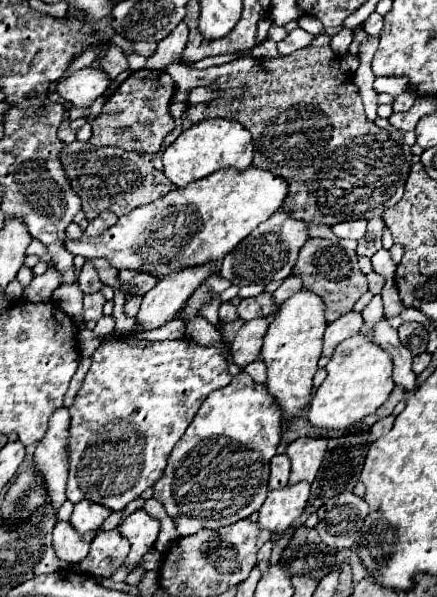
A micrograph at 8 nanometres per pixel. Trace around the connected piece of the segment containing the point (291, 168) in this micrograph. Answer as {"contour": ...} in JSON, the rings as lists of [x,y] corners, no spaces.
{"contour":[[[325,33],[315,35],[313,43],[285,57],[257,59],[241,57],[231,63],[209,67],[209,69],[189,69],[183,63],[167,65],[167,73],[173,77],[177,89],[209,87],[217,93],[215,99],[199,105],[187,103],[183,117],[191,123],[203,119],[233,119],[239,121],[253,135],[253,167],[271,171],[289,185],[289,193],[281,209],[289,209],[295,219],[311,225],[333,227],[341,221],[351,219],[373,219],[381,217],[385,209],[397,205],[403,197],[403,187],[411,169],[411,147],[403,141],[401,131],[385,131],[371,123],[361,105],[357,87],[349,81],[347,73],[339,67],[339,57],[329,47],[331,37]]]}

